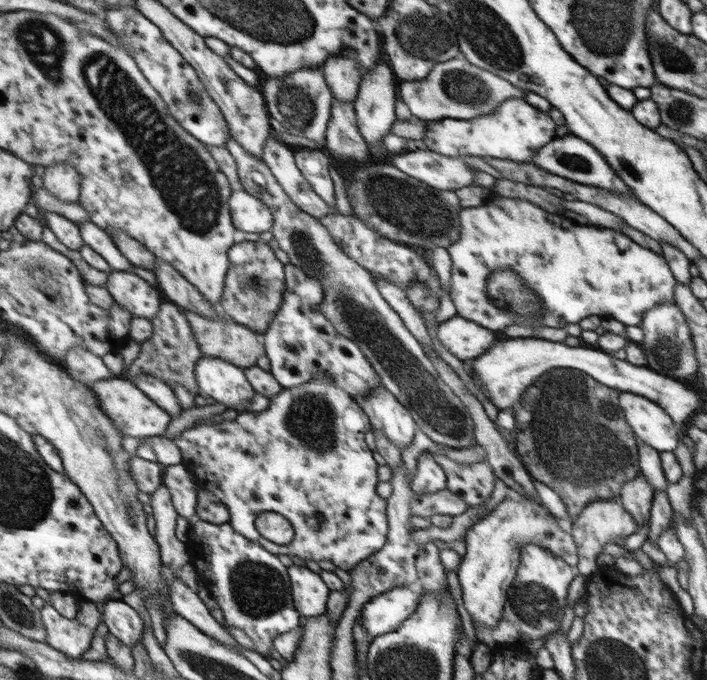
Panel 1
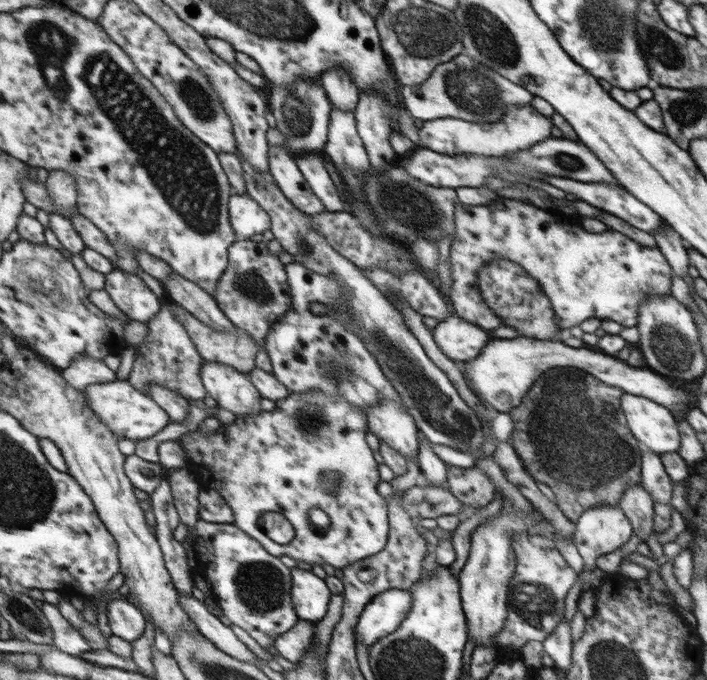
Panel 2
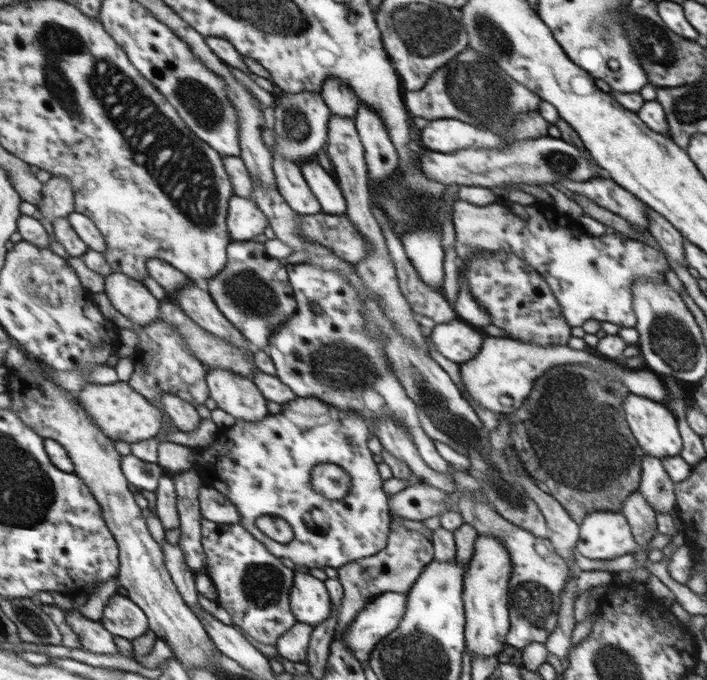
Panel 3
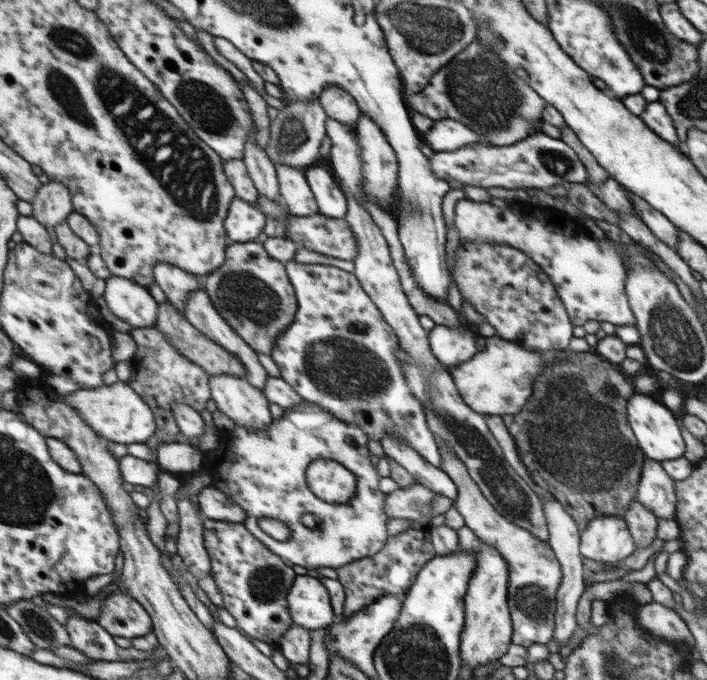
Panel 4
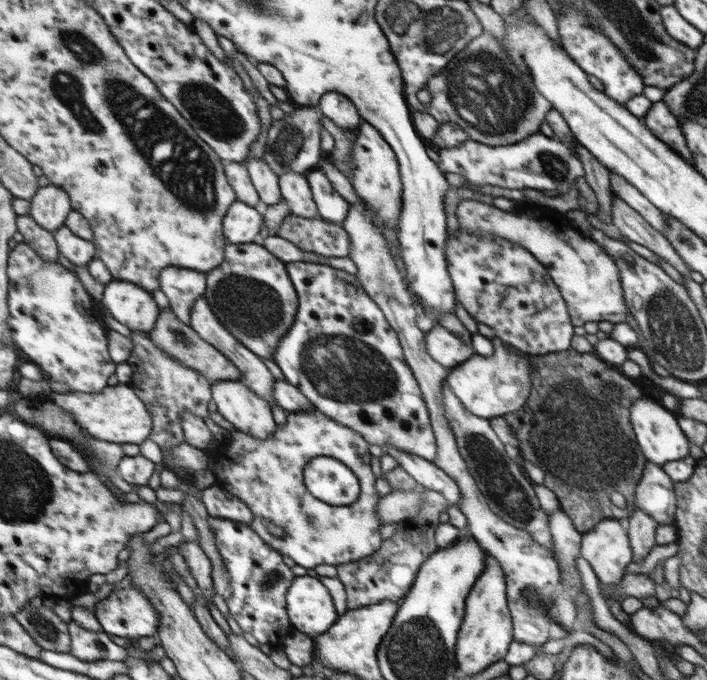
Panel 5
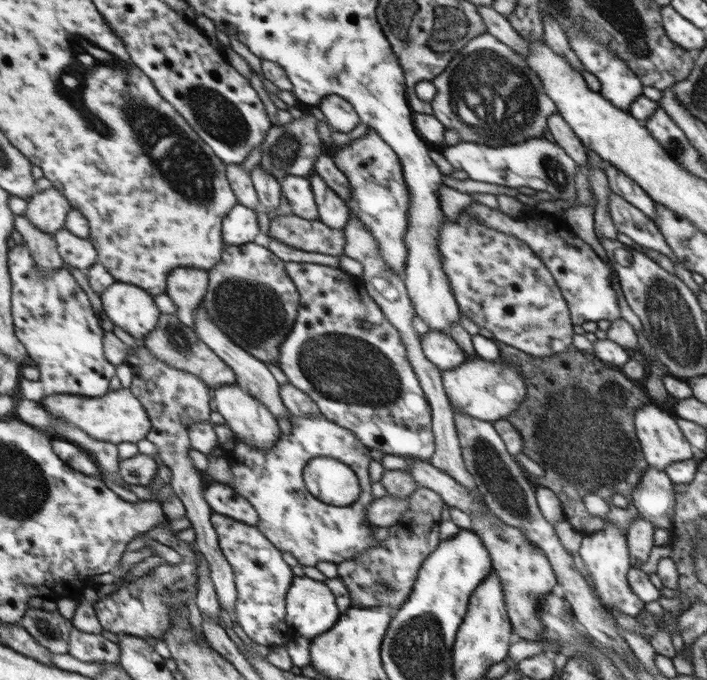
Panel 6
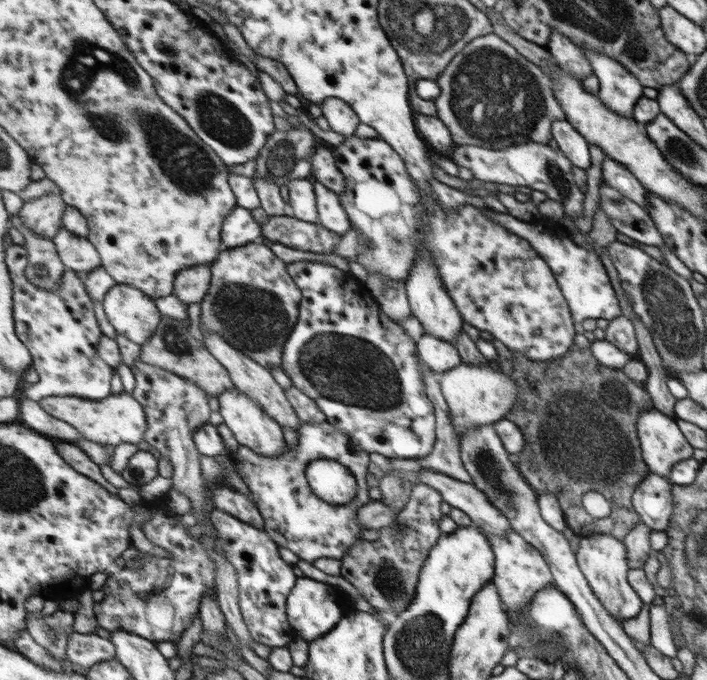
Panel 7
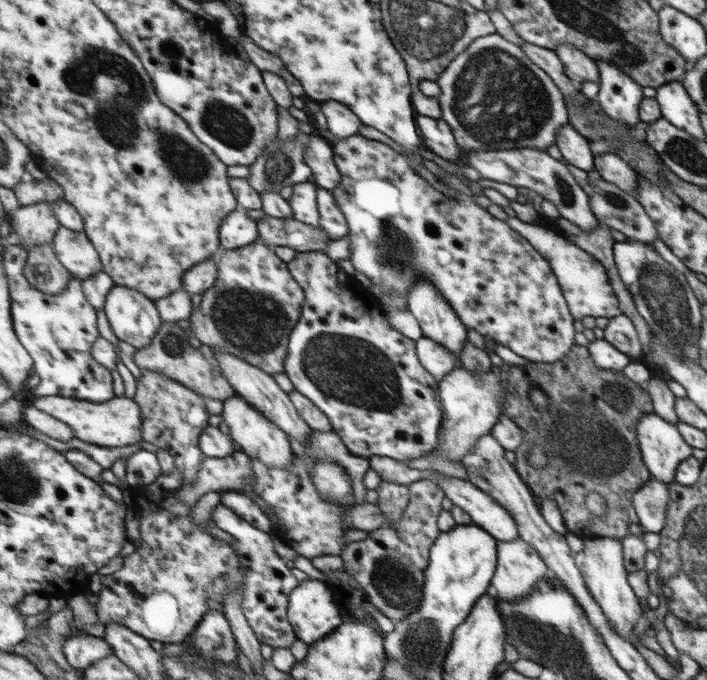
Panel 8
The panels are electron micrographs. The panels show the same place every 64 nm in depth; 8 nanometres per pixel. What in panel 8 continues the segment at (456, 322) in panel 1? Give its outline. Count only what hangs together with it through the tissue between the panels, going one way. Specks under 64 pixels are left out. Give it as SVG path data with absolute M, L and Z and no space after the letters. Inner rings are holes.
M422 336L415 341L415 349L420 364L437 380L456 367L455 353L435 340Z

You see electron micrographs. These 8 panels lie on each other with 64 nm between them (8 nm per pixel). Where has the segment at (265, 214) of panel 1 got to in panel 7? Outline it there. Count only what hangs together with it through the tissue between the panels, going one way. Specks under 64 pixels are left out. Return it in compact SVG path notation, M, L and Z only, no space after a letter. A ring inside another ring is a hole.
M236 206L223 219L221 242L226 249L252 243L260 235L260 225L251 217L249 209Z

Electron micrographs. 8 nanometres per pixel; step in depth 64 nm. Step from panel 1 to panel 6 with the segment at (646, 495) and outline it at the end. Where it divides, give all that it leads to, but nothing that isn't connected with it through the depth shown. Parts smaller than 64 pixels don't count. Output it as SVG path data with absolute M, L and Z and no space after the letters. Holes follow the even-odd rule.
M637 516L628 527L627 536L625 537L629 548L631 566L636 569L647 560L649 550L653 548L653 532L653 525L645 521L641 516Z

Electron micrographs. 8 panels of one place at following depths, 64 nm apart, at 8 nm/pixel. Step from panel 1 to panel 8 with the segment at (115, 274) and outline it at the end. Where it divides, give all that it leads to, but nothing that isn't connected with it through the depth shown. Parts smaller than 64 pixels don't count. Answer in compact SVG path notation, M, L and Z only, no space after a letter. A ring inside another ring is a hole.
M116 285L103 308L114 334L139 349L148 347L163 326L156 301L145 293Z

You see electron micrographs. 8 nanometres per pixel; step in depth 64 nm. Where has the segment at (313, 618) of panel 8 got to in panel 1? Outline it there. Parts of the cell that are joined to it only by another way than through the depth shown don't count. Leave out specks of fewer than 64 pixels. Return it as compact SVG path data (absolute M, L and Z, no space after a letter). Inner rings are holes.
M291 565L286 571L291 579L293 608L306 617L324 614L329 590L321 578L307 567Z

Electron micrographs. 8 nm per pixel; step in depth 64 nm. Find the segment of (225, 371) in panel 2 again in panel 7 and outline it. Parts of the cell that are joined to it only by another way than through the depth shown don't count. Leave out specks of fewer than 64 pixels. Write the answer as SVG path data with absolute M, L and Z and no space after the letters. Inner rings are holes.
M235 388L223 391L217 398L220 403L219 411L223 424L229 428L239 445L253 453L260 453L261 457L273 458L285 452L286 444L283 441L281 427L272 418L269 418L253 400Z

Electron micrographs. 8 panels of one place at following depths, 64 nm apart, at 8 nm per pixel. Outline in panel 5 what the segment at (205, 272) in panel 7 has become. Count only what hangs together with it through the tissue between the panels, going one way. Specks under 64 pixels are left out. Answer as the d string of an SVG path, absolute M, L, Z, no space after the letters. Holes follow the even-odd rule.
M168 266L161 271L160 281L160 289L169 297L171 309L185 324L191 325L194 304L208 287L208 273Z

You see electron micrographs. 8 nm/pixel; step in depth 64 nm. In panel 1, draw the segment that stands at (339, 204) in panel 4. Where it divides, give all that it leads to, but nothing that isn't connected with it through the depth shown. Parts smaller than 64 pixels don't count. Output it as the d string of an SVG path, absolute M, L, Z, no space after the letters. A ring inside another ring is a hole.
M302 147L294 150L294 163L305 180L311 185L313 192L329 208L334 208L335 196L327 169L327 166L333 162L329 155L322 149L312 150Z

